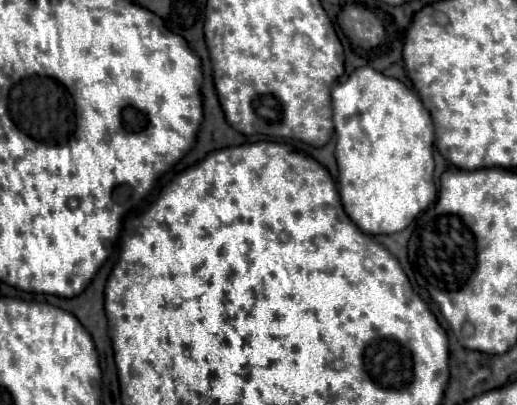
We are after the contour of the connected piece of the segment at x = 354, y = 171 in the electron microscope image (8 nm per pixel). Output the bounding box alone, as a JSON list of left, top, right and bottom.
[331,67,437,235]

